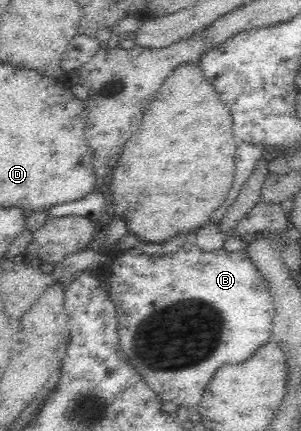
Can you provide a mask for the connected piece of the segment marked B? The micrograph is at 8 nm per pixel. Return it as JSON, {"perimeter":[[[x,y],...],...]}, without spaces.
{"perimeter":[[[189,242],[175,254],[155,260],[153,257],[145,255],[139,250],[139,246],[136,246],[135,248],[128,248],[125,252],[115,254],[112,264],[107,269],[110,279],[110,297],[116,306],[118,339],[121,350],[123,350],[130,363],[138,370],[138,373],[144,376],[150,389],[158,394],[162,402],[175,403],[179,407],[185,407],[186,409],[195,407],[196,404],[201,402],[209,380],[213,378],[213,374],[223,364],[241,364],[247,358],[251,358],[259,346],[269,343],[274,313],[273,295],[269,292],[267,279],[261,274],[261,271],[257,270],[245,249],[238,252],[228,252],[221,247],[219,250],[209,252],[199,249],[196,244]]]}

